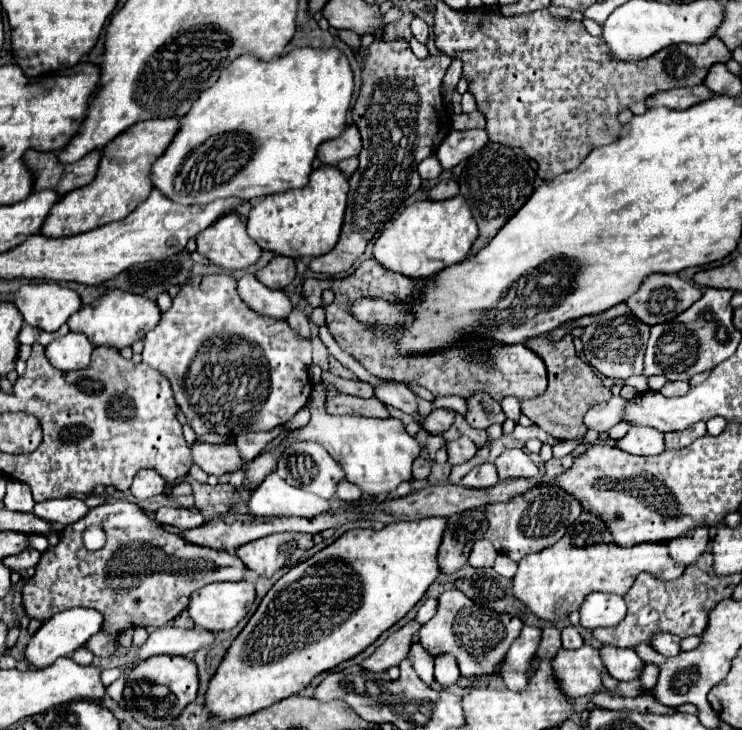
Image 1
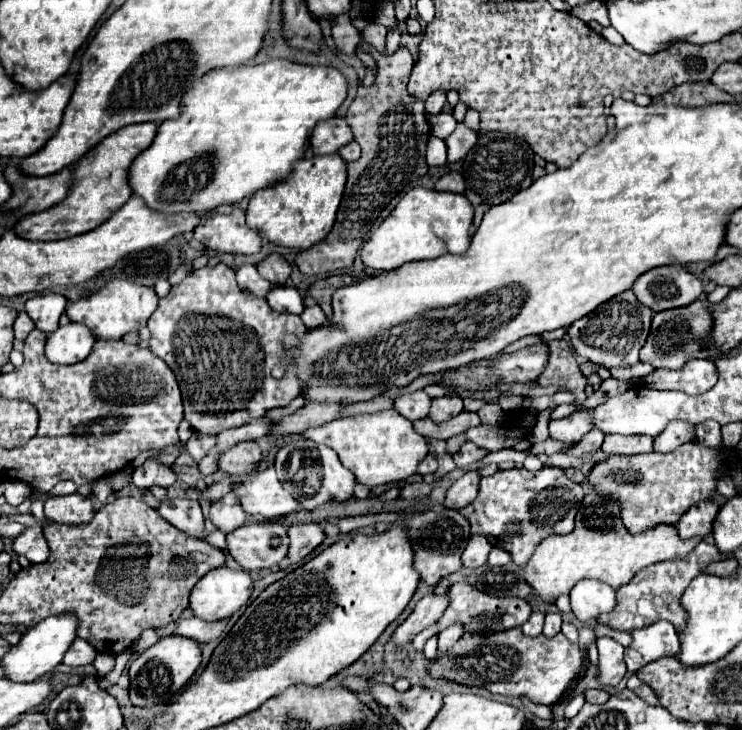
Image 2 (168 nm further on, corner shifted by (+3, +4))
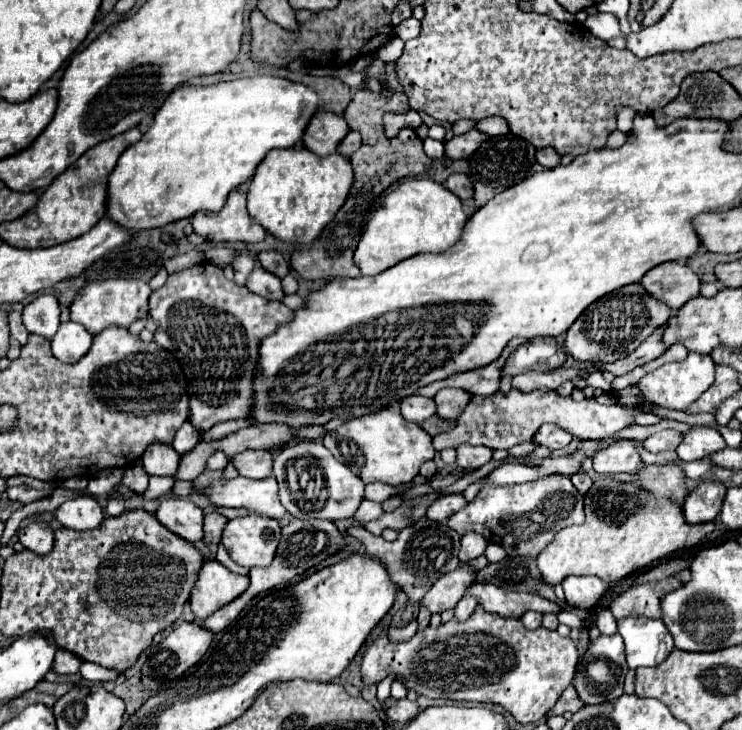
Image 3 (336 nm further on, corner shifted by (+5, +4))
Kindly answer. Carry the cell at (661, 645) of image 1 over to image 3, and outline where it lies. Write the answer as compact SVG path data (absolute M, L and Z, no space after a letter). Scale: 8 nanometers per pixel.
M629 616L617 620L617 632L625 640L625 654L629 668L661 664L673 646L673 638L665 624L655 618Z

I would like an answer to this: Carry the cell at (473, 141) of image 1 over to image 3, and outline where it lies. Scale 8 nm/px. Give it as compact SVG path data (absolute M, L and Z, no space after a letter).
M471 130L471 132L465 132L461 136L453 136L449 142L445 142L445 154L453 160L469 158L489 138L491 138L489 134L483 134L479 130Z

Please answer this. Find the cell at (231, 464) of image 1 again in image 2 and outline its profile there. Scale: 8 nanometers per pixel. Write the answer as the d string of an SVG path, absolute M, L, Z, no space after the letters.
M245 440L239 442L235 446L231 446L229 450L225 450L219 460L217 460L217 468L233 478L247 474L249 470L253 470L253 466L261 460L261 450L255 442Z

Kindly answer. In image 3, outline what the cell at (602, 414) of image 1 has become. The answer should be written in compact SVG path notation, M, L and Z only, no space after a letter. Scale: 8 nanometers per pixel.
M541 426L531 438L531 442L537 446L547 446L549 450L557 450L557 448L565 448L571 442L571 434L559 430L559 426Z

